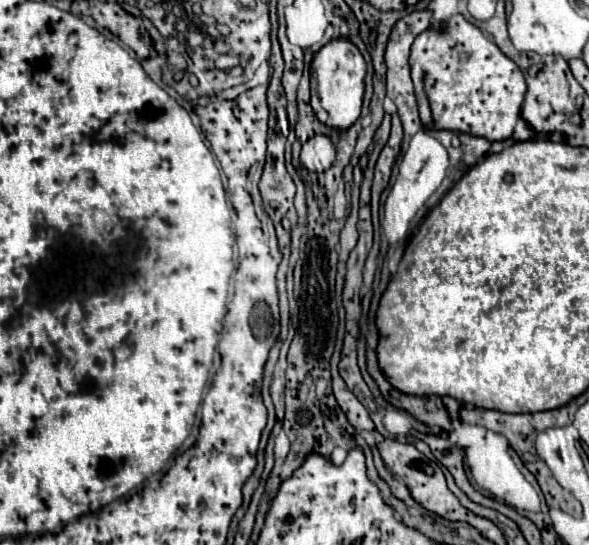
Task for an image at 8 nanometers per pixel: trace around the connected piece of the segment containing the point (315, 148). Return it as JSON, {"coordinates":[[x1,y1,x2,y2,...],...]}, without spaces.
{"coordinates":[[313,136,301,148,301,166,309,172,323,172,335,160,335,148,327,136]]}

